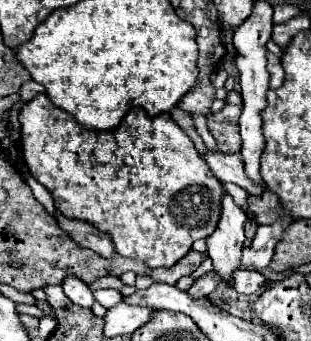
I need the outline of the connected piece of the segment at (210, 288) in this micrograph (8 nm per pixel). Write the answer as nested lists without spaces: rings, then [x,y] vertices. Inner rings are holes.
[[[208,272],[204,278],[196,280],[194,286],[192,286],[188,292],[192,292],[192,296],[204,296],[204,298],[208,298],[208,296],[216,290],[218,282],[220,282],[220,280],[216,280],[216,274],[214,274],[214,272]]]

